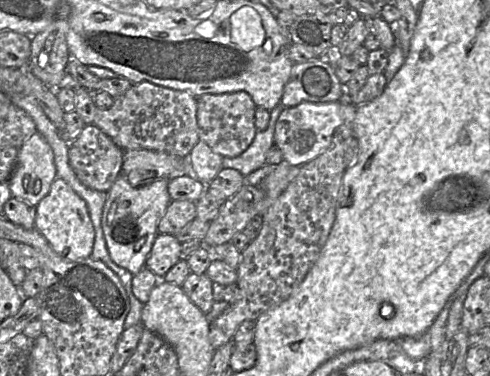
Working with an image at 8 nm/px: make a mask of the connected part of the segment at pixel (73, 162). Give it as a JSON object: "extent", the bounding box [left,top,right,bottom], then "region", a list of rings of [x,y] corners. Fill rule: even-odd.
{"extent":[68,124,123,192],"region":[[[88,124],[69,144],[68,158],[70,166],[83,185],[108,192],[121,173],[123,152],[95,124]]]}

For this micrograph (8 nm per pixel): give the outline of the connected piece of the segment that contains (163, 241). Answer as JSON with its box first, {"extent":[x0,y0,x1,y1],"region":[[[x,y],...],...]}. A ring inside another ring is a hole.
{"extent":[146,233,181,278],"region":[[[158,233],[146,259],[146,266],[162,278],[181,259],[181,243],[178,239],[171,234]]]}

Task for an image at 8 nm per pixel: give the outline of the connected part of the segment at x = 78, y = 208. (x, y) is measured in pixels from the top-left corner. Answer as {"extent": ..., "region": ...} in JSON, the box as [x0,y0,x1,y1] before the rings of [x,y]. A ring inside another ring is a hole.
{"extent":[35,177,95,261],"region":[[[56,177],[48,194],[36,205],[35,209],[35,228],[63,260],[77,261],[91,256],[95,229],[87,204],[65,180]]]}

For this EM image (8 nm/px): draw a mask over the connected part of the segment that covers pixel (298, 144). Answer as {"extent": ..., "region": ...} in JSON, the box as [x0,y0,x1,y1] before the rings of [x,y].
{"extent":[274,102,342,167],"region":[[[302,102],[281,112],[275,126],[274,146],[281,150],[285,162],[294,167],[301,167],[329,148],[335,131],[342,123],[340,102]]]}

